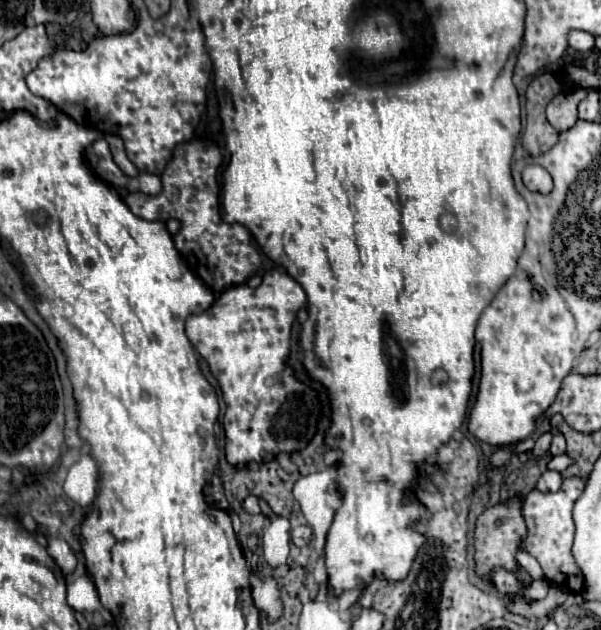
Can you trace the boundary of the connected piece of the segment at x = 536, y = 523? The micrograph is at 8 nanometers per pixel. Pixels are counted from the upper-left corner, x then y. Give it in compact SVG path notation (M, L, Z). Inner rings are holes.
M569 477L569 479L563 479L563 485L557 493L531 491L527 495L525 507L523 507L527 529L529 529L529 535L525 541L525 551L541 563L541 567L551 583L555 583L557 587L569 589L569 591L577 591L577 593L583 589L583 575L571 555L573 535L571 535L571 531L567 531L567 505L573 505L573 501L579 499L583 489L585 489L585 483L579 477ZM553 537L563 537L563 541L561 539L553 541Z

